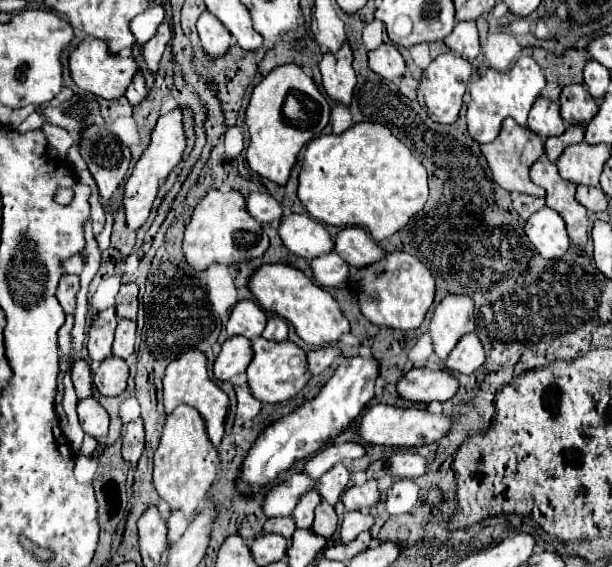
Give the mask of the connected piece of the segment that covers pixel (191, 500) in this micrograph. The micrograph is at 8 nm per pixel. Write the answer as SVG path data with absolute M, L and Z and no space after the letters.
M178 406L166 420L160 444L154 452L154 476L152 484L162 500L170 504L170 510L182 510L186 520L192 520L194 510L204 502L214 476L216 476L216 448L206 436L202 418L190 406Z

